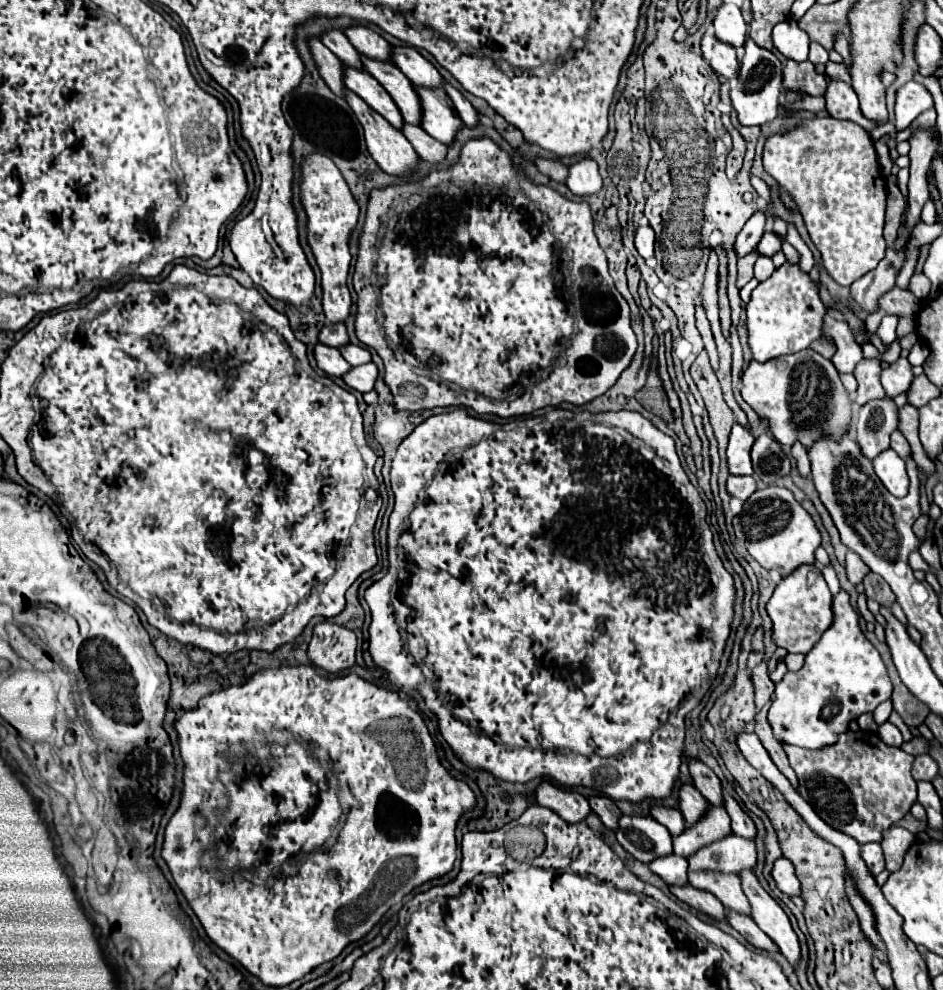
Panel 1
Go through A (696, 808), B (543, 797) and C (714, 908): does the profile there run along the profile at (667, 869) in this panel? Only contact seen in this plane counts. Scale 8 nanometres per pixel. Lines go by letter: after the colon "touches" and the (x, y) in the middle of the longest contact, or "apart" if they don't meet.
A: apart
B: apart
C: touches (679, 885)

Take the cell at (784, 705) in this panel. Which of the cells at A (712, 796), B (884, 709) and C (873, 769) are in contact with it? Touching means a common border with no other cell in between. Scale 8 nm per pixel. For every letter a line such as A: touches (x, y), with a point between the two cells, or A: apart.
A: apart
B: touches (880, 703)
C: touches (816, 748)

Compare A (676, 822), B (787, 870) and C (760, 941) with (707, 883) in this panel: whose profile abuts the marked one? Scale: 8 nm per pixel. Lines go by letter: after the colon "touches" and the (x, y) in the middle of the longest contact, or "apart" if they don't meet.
A: apart
B: apart
C: touches (739, 912)

